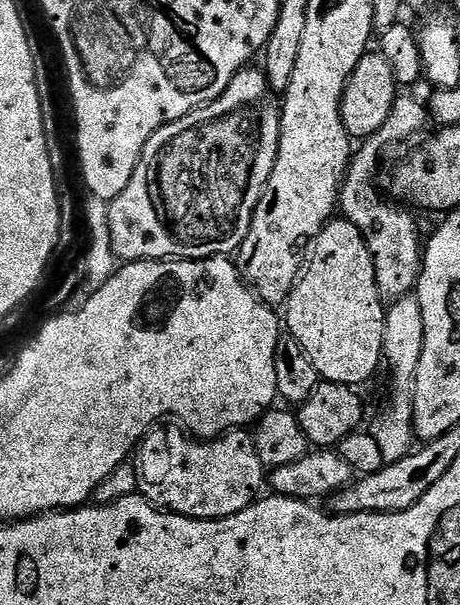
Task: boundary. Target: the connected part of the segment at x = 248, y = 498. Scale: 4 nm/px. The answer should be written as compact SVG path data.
M158 423L146 431L135 450L135 468L137 493L150 505L200 521L243 511L258 500L261 485L263 489L267 481L267 466L259 459L248 432L230 431L212 439L194 439L173 423Z

